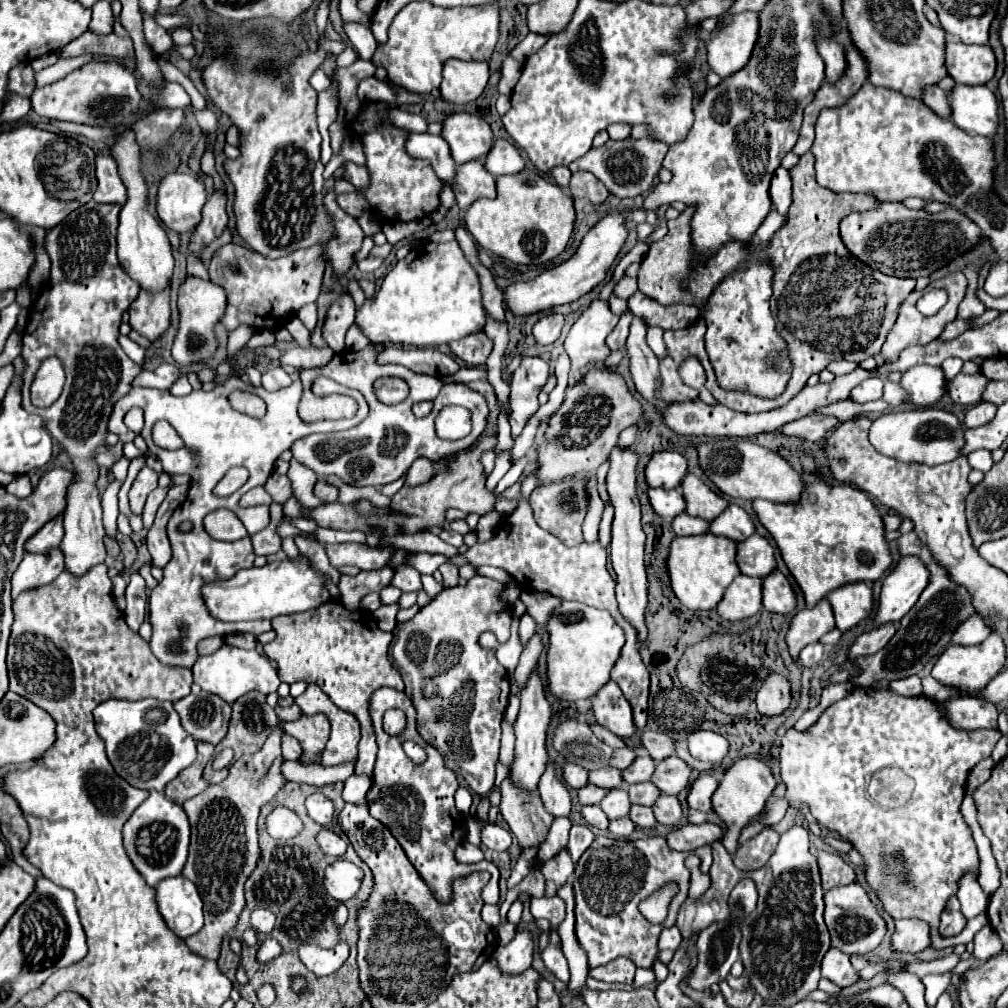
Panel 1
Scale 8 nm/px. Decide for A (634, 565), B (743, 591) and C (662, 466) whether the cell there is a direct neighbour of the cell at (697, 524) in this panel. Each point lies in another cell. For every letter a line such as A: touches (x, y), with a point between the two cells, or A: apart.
A: apart
B: apart
C: apart

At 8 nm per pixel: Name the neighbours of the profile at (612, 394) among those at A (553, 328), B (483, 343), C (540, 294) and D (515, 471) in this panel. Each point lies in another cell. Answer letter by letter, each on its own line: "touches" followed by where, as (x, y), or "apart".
A: apart
B: apart
C: apart
D: touches (534, 465)

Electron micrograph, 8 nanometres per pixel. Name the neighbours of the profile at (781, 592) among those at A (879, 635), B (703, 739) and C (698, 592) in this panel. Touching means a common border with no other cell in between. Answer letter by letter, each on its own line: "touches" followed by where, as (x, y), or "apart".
A: apart
B: apart
C: apart

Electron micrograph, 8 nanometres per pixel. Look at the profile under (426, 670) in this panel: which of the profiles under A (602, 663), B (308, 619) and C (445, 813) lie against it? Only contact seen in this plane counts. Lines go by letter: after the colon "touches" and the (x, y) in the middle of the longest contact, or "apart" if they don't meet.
A: apart
B: touches (392, 662)
C: touches (423, 737)

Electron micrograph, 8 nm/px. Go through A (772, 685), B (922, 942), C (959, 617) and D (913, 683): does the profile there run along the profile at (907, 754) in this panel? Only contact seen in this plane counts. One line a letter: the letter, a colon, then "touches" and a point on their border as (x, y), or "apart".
A: apart
B: touches (919, 920)
C: touches (862, 687)
D: touches (902, 694)

